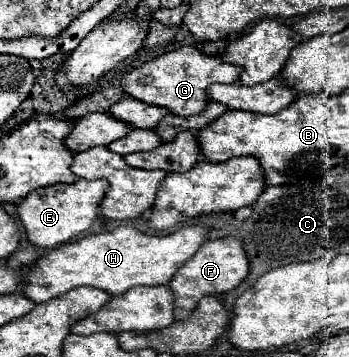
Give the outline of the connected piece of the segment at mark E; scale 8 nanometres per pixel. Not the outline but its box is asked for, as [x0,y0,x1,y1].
[18,179,106,249]

